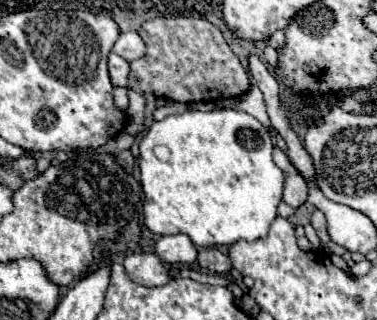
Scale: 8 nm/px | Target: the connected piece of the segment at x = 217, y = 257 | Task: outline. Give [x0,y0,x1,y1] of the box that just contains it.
[198,248,232,274]

